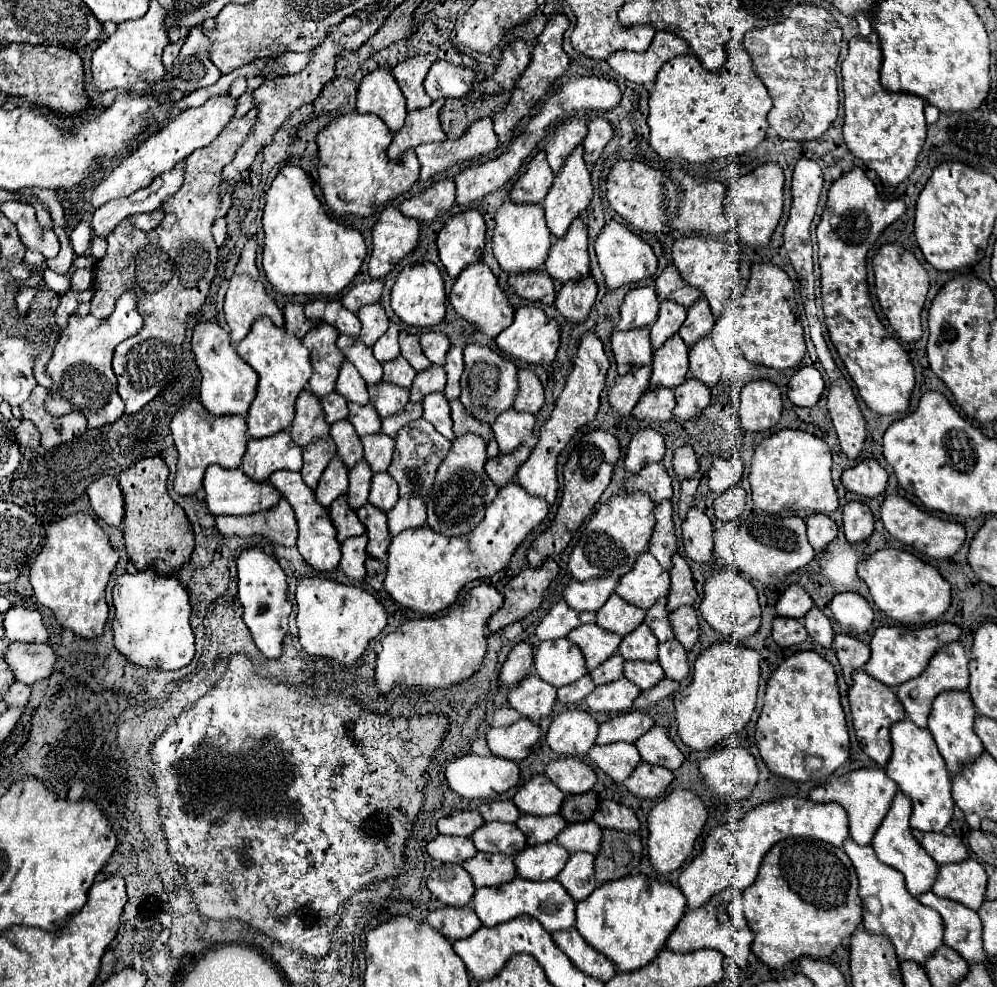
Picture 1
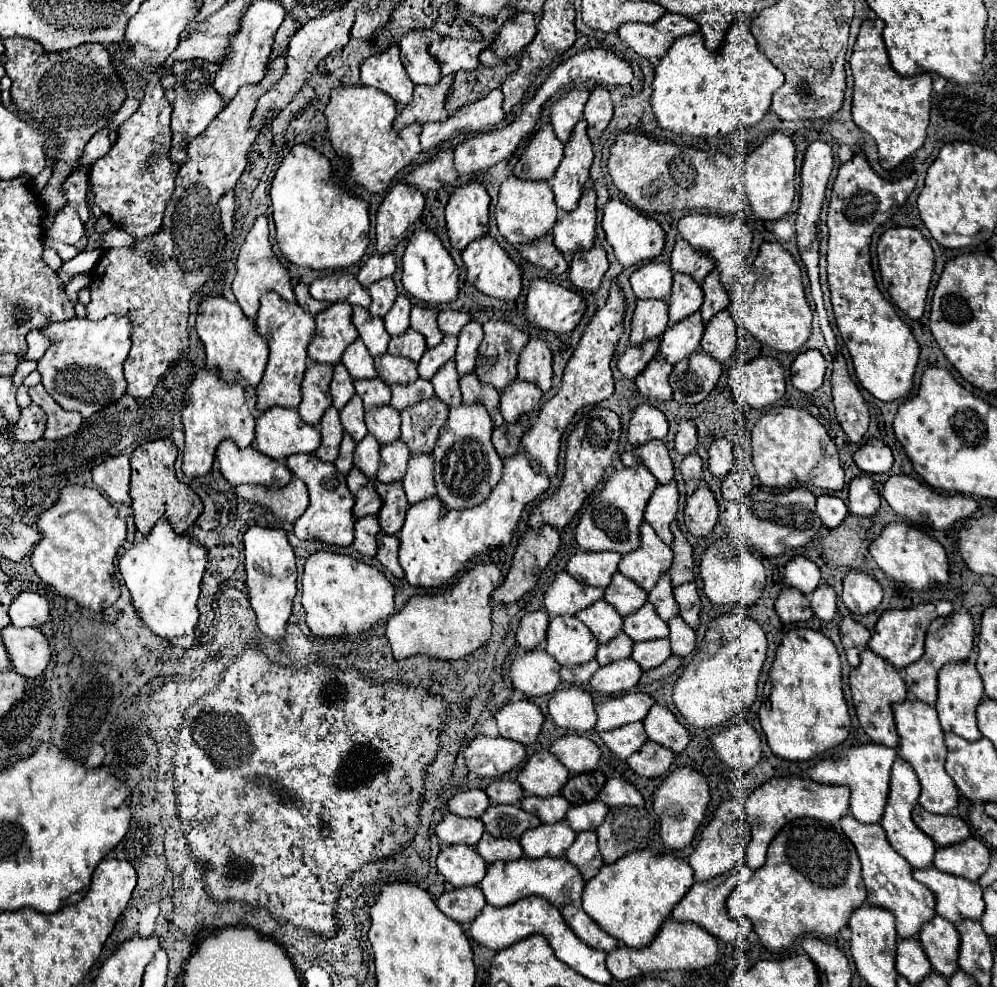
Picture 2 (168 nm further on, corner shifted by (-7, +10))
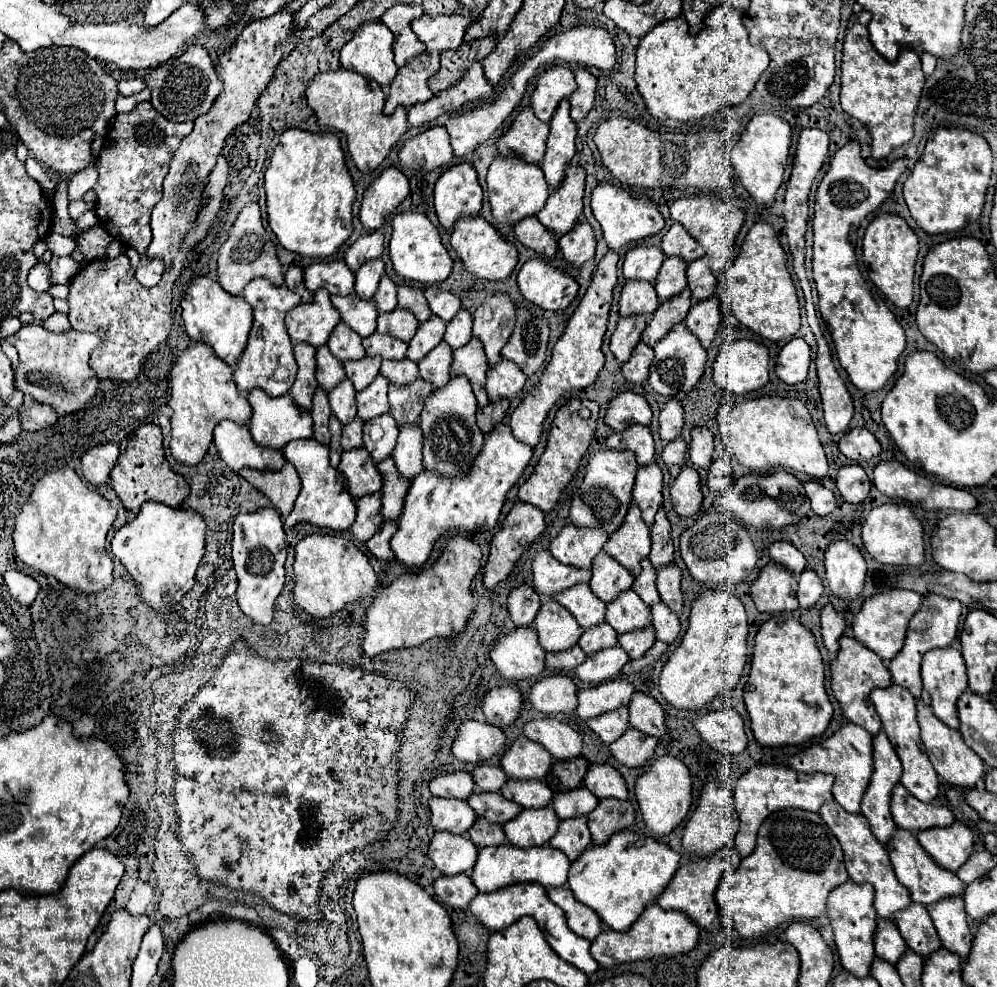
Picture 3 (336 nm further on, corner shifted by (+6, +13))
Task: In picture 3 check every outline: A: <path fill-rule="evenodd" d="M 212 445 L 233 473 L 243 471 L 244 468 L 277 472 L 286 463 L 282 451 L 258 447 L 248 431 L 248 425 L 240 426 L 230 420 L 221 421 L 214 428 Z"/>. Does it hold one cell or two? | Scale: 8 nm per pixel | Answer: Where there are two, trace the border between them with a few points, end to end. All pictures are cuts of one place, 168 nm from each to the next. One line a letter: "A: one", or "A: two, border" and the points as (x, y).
A: one

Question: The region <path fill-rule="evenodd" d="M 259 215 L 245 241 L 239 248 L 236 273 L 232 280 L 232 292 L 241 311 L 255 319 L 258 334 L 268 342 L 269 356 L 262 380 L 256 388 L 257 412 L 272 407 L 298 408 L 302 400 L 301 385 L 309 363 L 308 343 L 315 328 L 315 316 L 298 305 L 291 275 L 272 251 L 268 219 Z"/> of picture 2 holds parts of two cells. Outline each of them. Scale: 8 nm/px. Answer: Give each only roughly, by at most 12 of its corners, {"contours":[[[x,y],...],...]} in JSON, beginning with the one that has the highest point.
{"contours":[[[259,215],[239,248],[231,285],[251,319],[260,296],[296,302],[291,275]],[[274,291],[255,318],[269,356],[257,412],[298,408],[315,316]]]}

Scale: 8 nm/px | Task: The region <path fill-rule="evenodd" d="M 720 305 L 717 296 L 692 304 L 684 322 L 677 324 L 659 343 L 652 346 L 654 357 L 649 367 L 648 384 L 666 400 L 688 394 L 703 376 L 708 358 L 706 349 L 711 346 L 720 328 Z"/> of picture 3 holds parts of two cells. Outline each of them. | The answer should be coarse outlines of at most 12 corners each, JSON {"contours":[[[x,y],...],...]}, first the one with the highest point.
{"contours":[[[717,296],[692,304],[687,331],[708,349],[720,328]],[[681,322],[653,347],[648,384],[676,399],[708,358]]]}

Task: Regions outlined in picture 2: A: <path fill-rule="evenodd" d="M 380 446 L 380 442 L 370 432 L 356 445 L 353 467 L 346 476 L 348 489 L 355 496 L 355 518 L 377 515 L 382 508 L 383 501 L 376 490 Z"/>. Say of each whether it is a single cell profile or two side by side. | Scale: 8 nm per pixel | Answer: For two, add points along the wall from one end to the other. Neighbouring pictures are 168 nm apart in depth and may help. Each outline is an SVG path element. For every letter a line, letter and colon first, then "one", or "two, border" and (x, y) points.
A: two, border (353, 466), (356, 466), (367, 477), (375, 479)

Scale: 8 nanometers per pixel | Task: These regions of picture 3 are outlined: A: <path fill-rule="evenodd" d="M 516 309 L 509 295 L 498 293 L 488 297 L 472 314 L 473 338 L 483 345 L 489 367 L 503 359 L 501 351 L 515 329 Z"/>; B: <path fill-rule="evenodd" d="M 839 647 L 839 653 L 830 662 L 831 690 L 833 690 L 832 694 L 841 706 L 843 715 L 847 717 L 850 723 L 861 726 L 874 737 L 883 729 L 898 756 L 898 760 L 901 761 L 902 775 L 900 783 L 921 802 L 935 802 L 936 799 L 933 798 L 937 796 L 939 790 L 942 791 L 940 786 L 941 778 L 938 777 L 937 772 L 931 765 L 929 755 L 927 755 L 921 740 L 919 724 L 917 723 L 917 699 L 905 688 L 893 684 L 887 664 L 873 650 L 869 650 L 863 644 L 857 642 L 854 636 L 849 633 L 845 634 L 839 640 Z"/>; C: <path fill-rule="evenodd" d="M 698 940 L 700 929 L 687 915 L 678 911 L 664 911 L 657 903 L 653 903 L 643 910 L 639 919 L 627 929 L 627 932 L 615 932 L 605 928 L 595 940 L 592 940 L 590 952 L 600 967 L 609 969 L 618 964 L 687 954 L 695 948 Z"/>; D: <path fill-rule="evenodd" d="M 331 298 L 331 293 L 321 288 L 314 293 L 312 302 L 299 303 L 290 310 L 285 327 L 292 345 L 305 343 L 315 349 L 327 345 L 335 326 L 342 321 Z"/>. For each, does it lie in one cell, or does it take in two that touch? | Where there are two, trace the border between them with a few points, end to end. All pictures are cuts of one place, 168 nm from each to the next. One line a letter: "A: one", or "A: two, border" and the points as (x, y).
A: one
B: two, border (891, 683), (886, 687), (877, 687), (869, 694), (870, 701), (880, 719), (882, 728)
C: one
D: one

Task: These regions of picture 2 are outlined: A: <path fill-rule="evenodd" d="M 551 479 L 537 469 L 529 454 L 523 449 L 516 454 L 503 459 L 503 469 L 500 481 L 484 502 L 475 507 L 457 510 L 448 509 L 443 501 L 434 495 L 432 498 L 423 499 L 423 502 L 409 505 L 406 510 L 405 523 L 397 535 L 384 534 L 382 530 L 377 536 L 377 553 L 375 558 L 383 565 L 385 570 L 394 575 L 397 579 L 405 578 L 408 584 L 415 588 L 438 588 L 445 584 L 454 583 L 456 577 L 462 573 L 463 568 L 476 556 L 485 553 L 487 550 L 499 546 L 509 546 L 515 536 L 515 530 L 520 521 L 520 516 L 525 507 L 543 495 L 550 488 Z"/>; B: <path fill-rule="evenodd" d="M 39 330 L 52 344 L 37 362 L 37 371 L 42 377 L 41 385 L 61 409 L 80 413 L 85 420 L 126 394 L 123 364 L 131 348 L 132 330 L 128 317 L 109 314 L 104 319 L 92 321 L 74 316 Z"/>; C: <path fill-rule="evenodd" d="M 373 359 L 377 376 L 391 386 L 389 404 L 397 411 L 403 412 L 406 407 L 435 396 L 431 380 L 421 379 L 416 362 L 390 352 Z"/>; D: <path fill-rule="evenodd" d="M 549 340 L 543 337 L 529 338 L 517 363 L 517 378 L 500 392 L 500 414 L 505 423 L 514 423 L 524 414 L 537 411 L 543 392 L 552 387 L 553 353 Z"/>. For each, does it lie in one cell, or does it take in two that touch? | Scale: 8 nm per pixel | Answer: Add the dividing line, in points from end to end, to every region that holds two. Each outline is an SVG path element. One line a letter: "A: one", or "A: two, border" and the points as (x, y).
A: two, border (397, 535), (397, 558), (405, 577)
B: one
C: two, border (419, 376), (412, 382), (405, 384), (395, 383), (391, 386)
D: two, border (517, 378), (533, 382), (543, 391)

